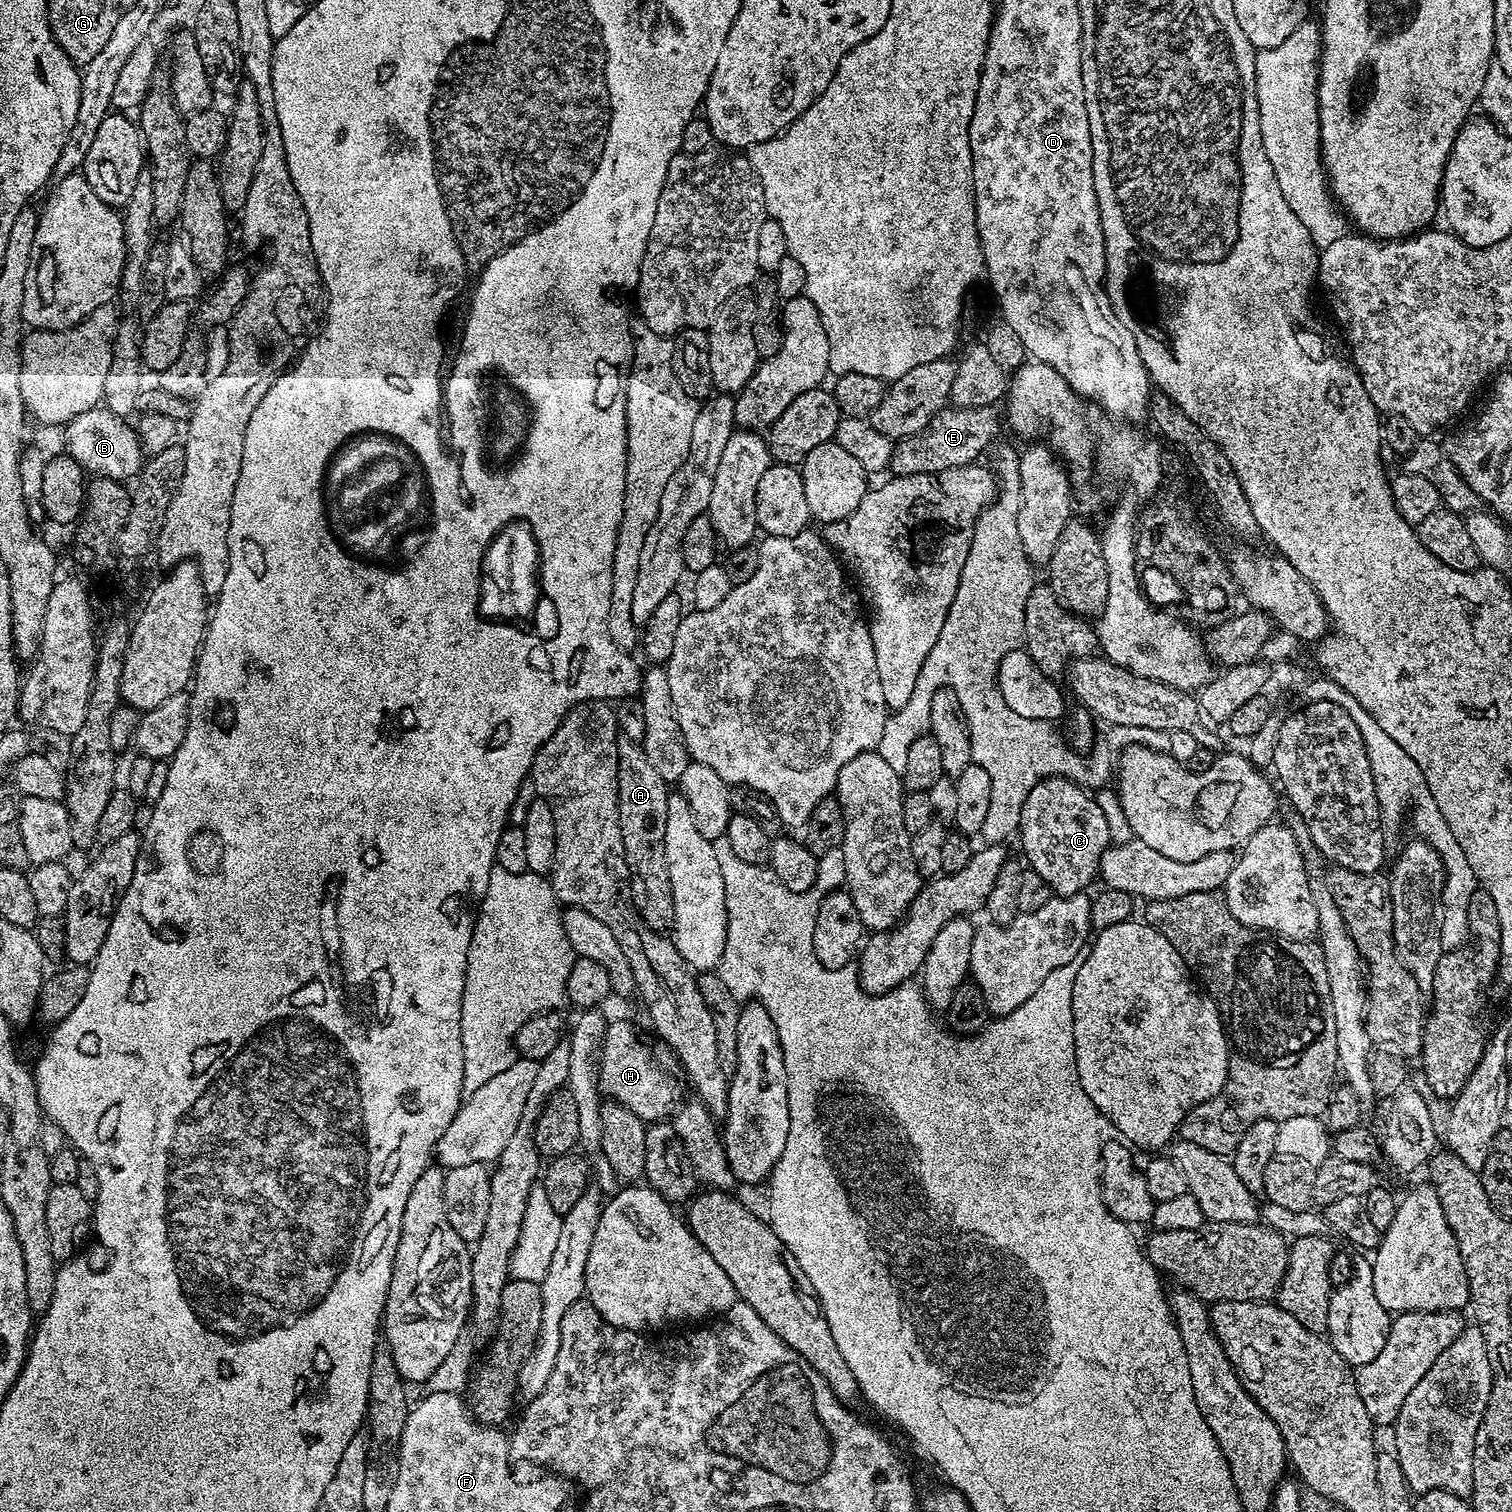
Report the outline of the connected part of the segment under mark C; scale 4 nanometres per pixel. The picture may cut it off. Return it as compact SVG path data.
M1045 776L1032 787L1030 794L1026 794L1026 802L1022 802L1018 841L1024 847L1023 859L1027 867L1042 874L1042 882L1049 884L1057 896L1073 896L1075 892L1084 892L1087 884L1097 879L1100 860L1114 840L1103 806L1088 796L1091 795L1079 784L1064 776Z

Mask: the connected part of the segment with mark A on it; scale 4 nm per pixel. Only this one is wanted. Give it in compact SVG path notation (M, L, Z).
M621 739L618 743L618 814L624 857L628 863L628 894L648 928L663 933L674 922L674 898L670 890L670 870L666 866L666 810L670 784L654 771L639 744Z

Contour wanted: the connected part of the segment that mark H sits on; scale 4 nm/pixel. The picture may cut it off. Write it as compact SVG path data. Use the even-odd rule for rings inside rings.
M616 1020L607 1025L604 1042L600 1045L596 1080L600 1091L607 1099L617 1100L630 1114L638 1114L646 1122L660 1122L664 1116L681 1103L682 1097L676 1089L676 1080L660 1069L650 1049L628 1020Z

